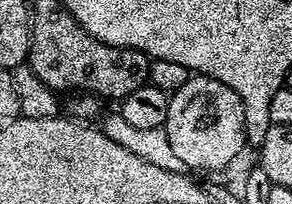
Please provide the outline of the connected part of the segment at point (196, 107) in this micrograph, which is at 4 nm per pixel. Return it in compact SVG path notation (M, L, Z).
M193 76L176 94L170 95L169 116L165 127L169 136L169 145L175 154L187 165L188 171L219 170L227 166L242 150L245 150L247 137L245 136L245 112L237 92L216 78Z

